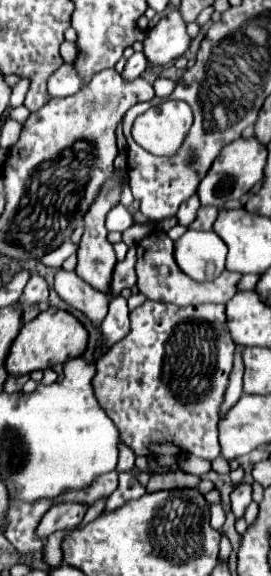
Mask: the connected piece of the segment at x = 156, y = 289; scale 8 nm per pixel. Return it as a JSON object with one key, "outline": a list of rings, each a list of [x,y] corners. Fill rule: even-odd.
{"outline":[[[160,230],[150,232],[148,236],[144,236],[138,244],[138,262],[136,262],[136,270],[138,270],[138,290],[148,298],[148,300],[158,300],[158,302],[170,302],[170,304],[178,304],[178,306],[190,306],[190,304],[226,304],[228,298],[232,298],[232,294],[236,292],[236,284],[240,280],[238,274],[224,270],[216,280],[210,282],[194,282],[190,280],[176,264],[172,252],[174,252],[174,242]]]}

